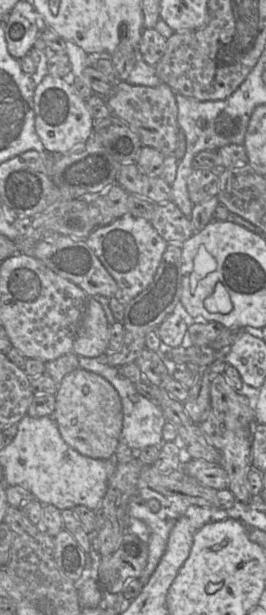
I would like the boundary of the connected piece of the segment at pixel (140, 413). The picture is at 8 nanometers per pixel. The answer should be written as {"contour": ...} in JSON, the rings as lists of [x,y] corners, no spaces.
{"contour":[[[106,354],[99,357],[78,357],[79,367],[94,372],[107,381],[118,392],[123,410],[122,432],[120,442],[126,443],[132,450],[138,452],[148,446],[160,446],[163,443],[162,428],[167,422],[163,411],[158,403],[139,394],[134,384],[125,378],[119,371],[119,367],[113,367],[106,362]]]}

